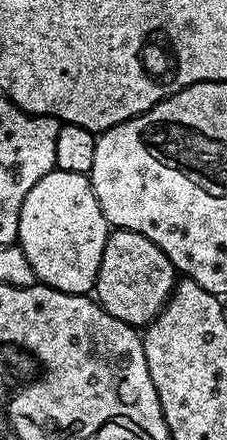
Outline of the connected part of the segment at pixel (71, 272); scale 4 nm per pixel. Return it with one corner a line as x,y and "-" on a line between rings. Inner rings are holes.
51,171
31,190
27,190
27,198
23,198
23,210
19,210
19,230
16,243
27,254
27,262
31,262
34,277
60,292
70,292
83,296
94,291
99,274
99,262
103,258
103,246
107,242
111,226
105,220
103,210
95,198
93,183
86,174

